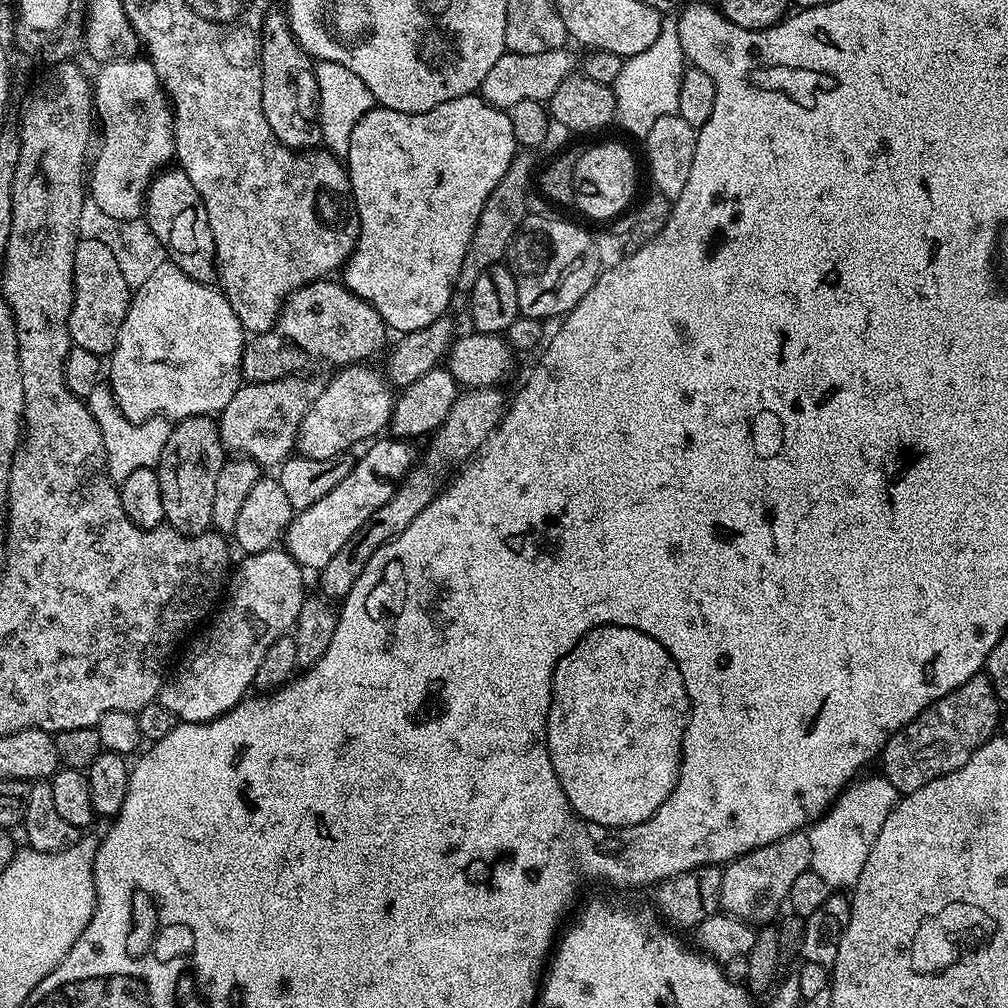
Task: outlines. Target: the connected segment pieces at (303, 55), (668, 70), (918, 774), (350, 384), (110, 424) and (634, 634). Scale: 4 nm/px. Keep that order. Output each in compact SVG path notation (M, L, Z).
M270 10L264 15L264 34L260 37L260 65L262 66L262 114L266 114L266 122L270 130L288 148L293 150L308 150L321 143L319 121L319 88L315 80L313 57L304 51L296 41L292 27L288 21L287 11Z
M672 18L661 19L658 39L648 49L642 50L642 54L627 57L621 66L621 73L610 85L612 93L616 96L616 120L618 124L621 124L630 135L642 138L646 134L650 134L650 130L654 127L654 122L658 122L658 118L677 115L678 90L682 86L685 67L686 57L682 50L682 42L678 42L676 20Z
M981 674L970 678L962 686L958 686L950 694L938 698L918 718L914 718L902 730L895 732L884 747L882 761L884 769L882 775L889 780L900 794L907 794L926 786L926 782L934 782L934 778L942 778L966 763L966 761L980 749L987 740L997 735L1000 724L1000 708L1002 702L994 694L994 686L987 675Z
M353 362L341 367L337 371L340 373L325 383L322 394L314 398L314 406L306 410L306 418L300 423L295 447L299 455L315 460L334 458L343 452L352 452L355 444L363 445L379 437L383 433L380 431L389 427L394 392L385 373L370 365L368 362Z
M102 382L86 398L90 414L94 414L94 422L98 422L98 430L102 430L102 442L106 442L106 462L108 473L113 482L130 478L134 470L155 468L160 462L160 455L166 446L166 438L170 438L172 424L163 416L152 416L135 424L121 414L116 399L107 383Z
M617 624L587 632L555 668L547 714L551 765L573 812L595 827L628 830L649 820L677 784L690 712L681 671L660 642L637 628Z

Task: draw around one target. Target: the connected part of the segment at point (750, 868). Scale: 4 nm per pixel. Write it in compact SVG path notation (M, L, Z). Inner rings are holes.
M801 830L778 838L766 846L758 846L742 854L737 860L723 865L720 874L719 907L729 916L737 916L750 925L771 925L785 907L794 878L809 871L810 866L810 838L807 831Z

